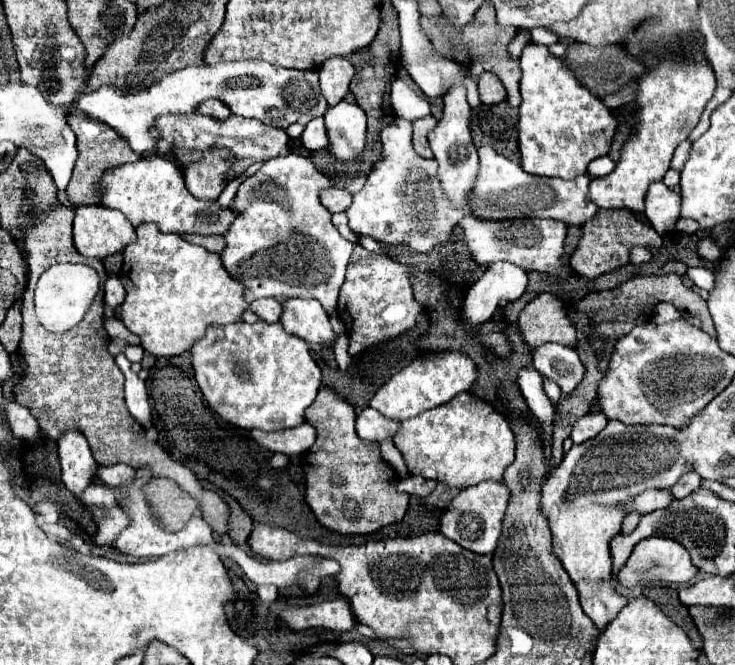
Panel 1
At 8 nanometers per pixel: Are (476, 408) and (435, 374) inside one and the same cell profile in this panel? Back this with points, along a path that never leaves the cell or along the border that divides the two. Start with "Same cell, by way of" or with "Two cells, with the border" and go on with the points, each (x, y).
Two cells, with the border (401, 421), (414, 418), (427, 410), (447, 404), (447, 402), (450, 402), (461, 392), (470, 391)

